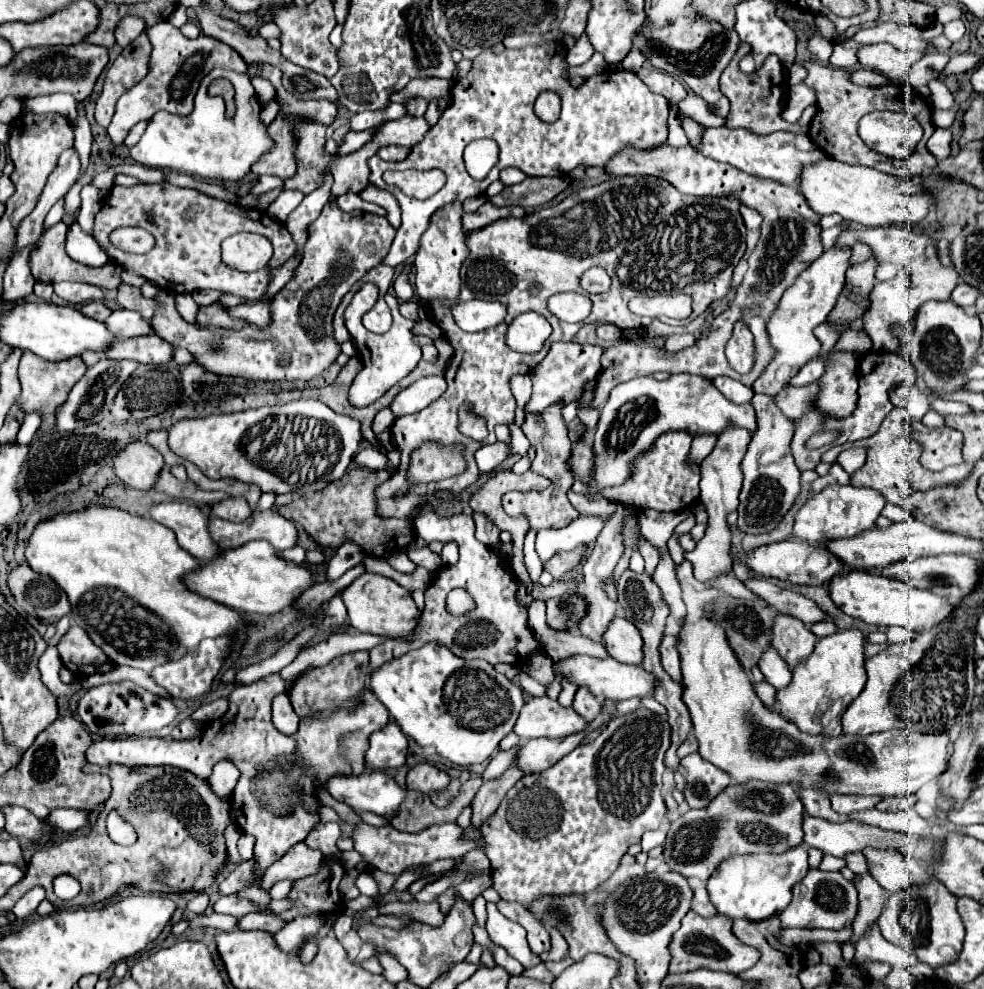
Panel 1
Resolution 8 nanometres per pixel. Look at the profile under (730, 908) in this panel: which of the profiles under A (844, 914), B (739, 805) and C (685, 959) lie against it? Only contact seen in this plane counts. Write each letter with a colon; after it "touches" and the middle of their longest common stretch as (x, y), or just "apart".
A: touches (791, 893)
B: touches (752, 853)
C: touches (725, 915)

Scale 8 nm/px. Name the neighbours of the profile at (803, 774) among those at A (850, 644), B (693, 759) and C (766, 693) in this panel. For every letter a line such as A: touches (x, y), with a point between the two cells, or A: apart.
A: touches (800, 728)
B: touches (715, 765)
C: touches (760, 698)

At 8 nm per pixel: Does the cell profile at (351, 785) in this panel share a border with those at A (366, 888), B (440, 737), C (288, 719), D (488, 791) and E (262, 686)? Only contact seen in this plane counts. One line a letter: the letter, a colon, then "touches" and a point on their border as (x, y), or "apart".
A: apart
B: apart
C: apart
D: apart
E: touches (343, 775)

